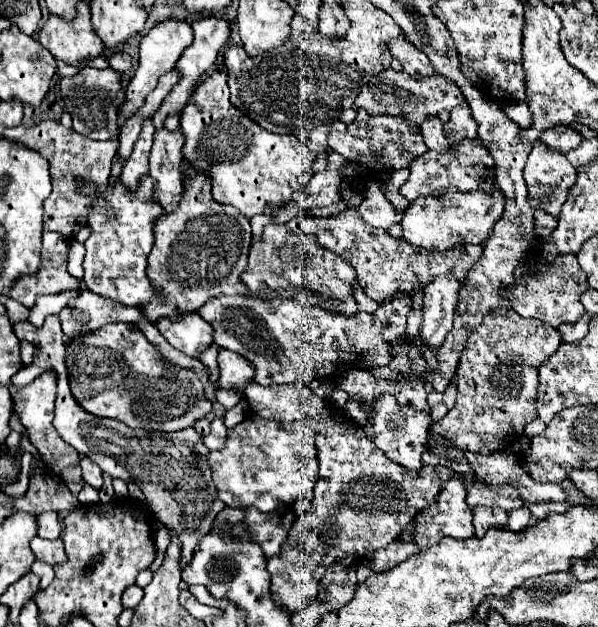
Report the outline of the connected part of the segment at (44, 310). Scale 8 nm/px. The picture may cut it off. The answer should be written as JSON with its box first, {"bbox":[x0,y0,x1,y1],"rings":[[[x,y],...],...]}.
{"bbox":[31,291,75,327],"rings":[[[67,291],[67,295],[45,295],[45,297],[39,297],[39,303],[35,303],[35,307],[31,309],[31,323],[35,327],[41,327],[43,319],[47,315],[57,315],[67,305],[67,299],[71,299],[71,295],[75,295],[75,293]]]}

